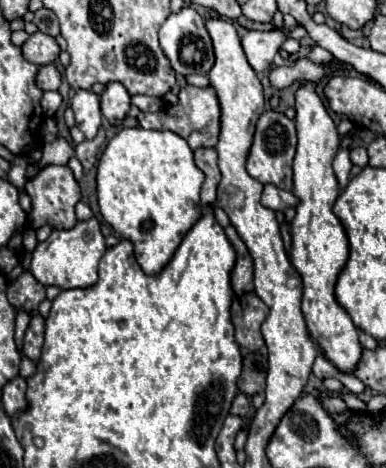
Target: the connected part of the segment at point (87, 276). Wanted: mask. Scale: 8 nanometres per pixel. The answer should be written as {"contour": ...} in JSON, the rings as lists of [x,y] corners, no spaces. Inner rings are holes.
{"contour":[[[96,218],[78,222],[72,230],[52,230],[46,242],[40,242],[32,254],[30,272],[44,286],[58,286],[62,290],[70,288],[90,288],[98,280],[98,262],[106,252],[106,242],[100,232]]]}

